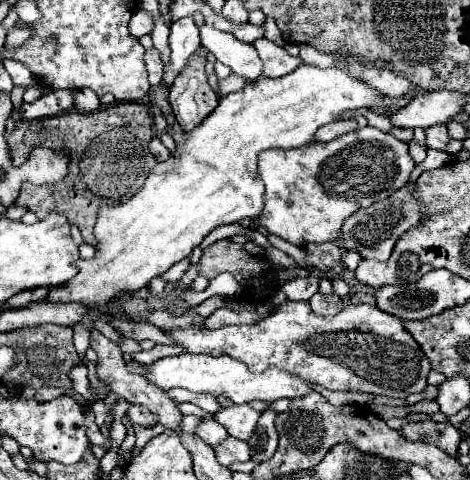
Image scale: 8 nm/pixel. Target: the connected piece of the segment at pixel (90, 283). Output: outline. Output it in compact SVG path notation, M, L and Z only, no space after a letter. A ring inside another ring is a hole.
M303 63L299 69L291 71L279 79L261 77L255 83L247 83L241 91L229 93L219 99L217 109L195 127L187 141L177 147L175 153L163 163L157 163L151 175L147 177L141 191L131 197L127 203L101 207L95 237L97 237L97 255L93 259L79 259L79 273L59 285L49 293L49 301L53 303L83 303L89 307L105 305L117 295L133 293L141 287L147 287L149 281L169 267L185 259L195 245L203 241L215 227L225 223L237 223L243 217L255 219L263 211L263 183L257 177L257 161L259 153L273 147L303 147L315 143L315 133L319 127L341 121L343 113L355 109L379 109L383 105L385 95L367 87L361 79L355 79L347 67L315 67Z

